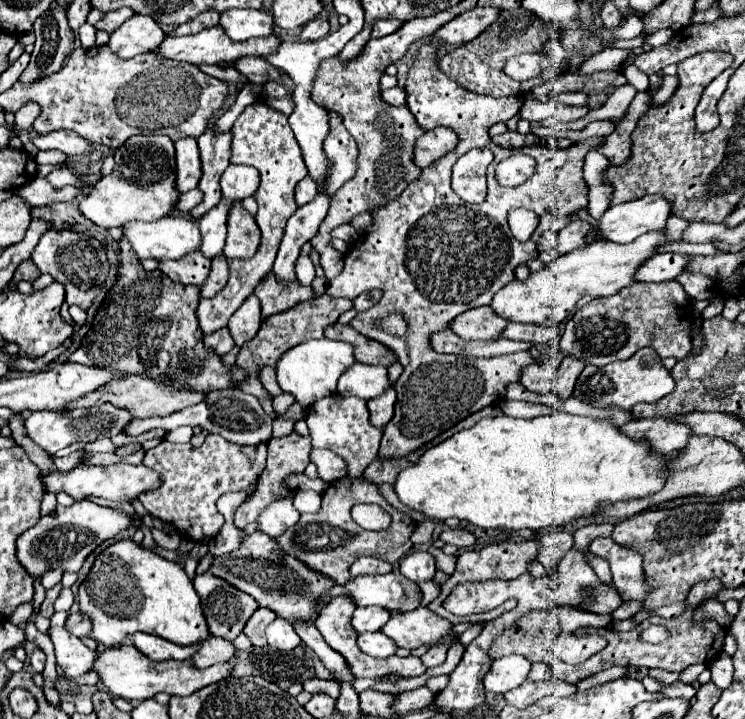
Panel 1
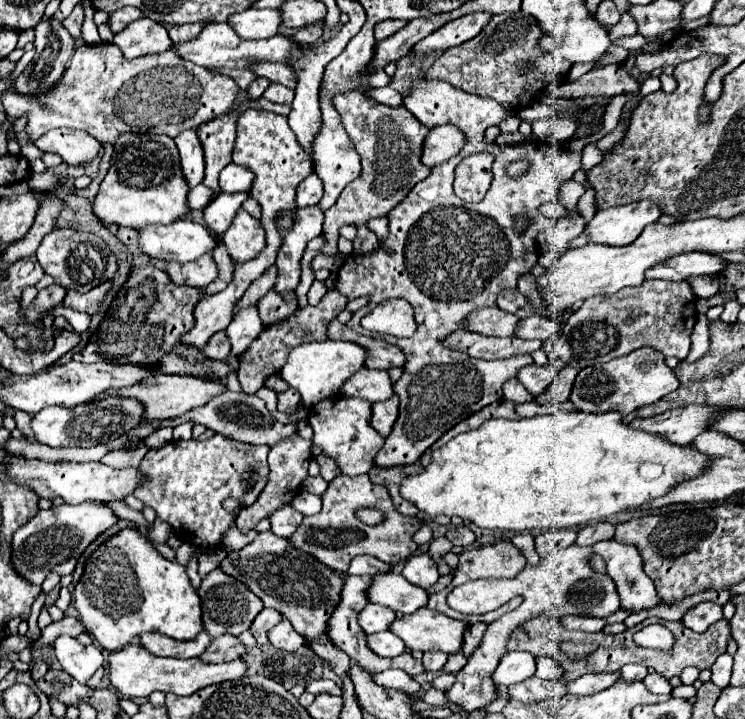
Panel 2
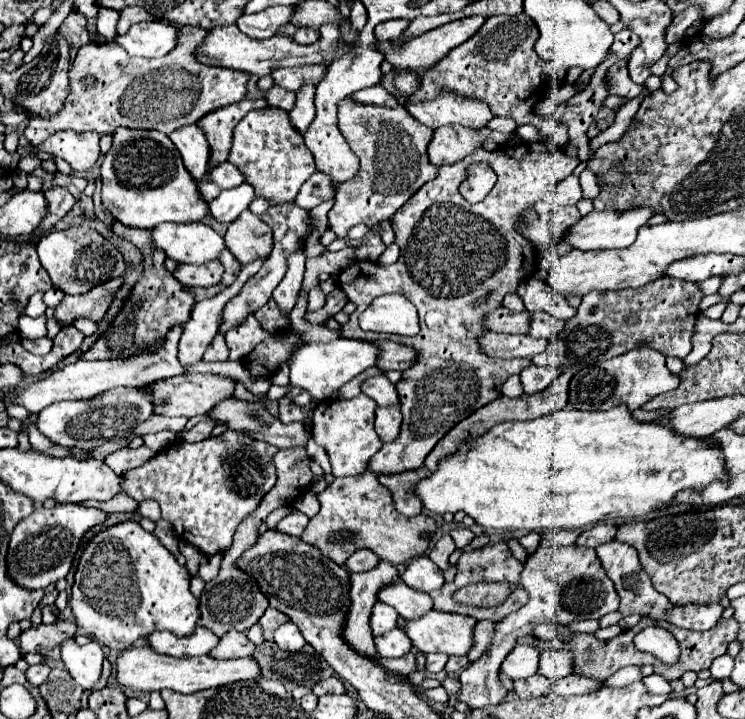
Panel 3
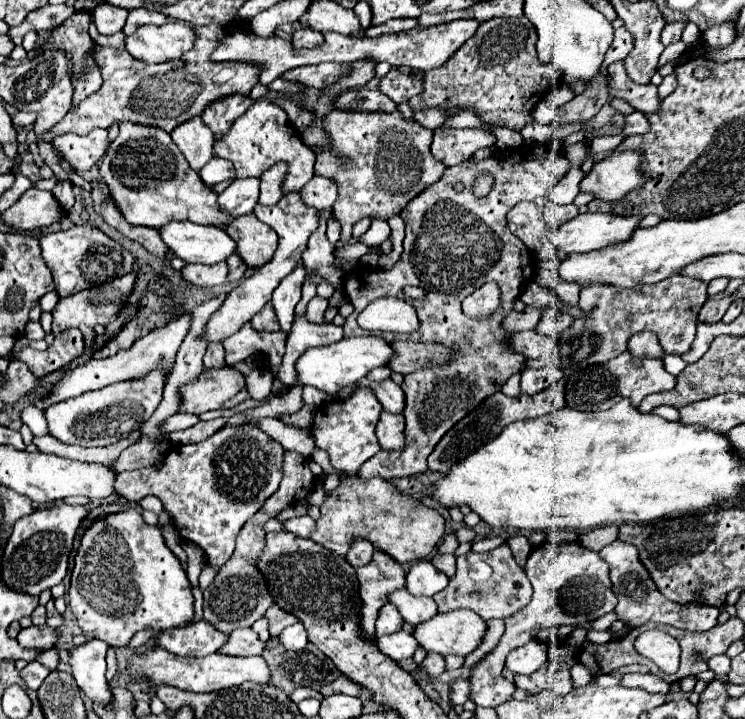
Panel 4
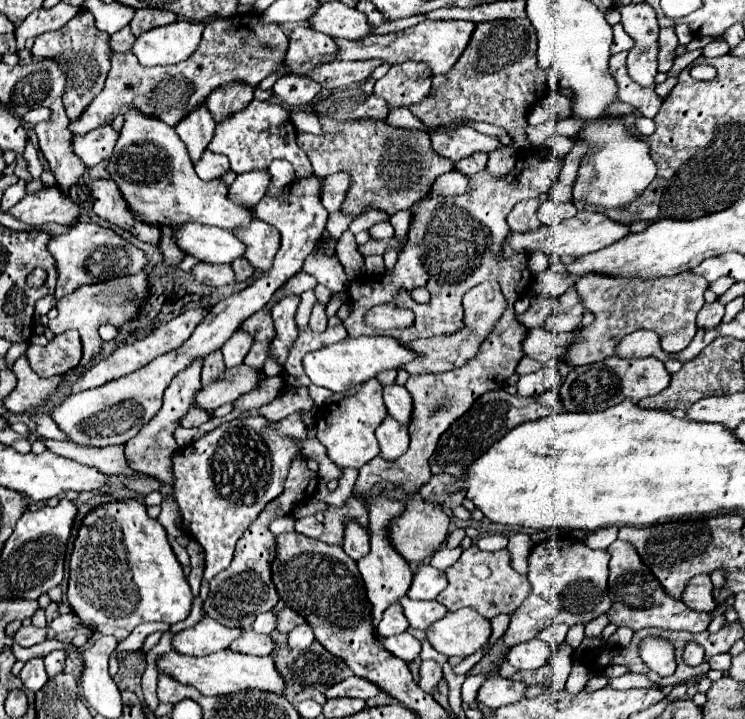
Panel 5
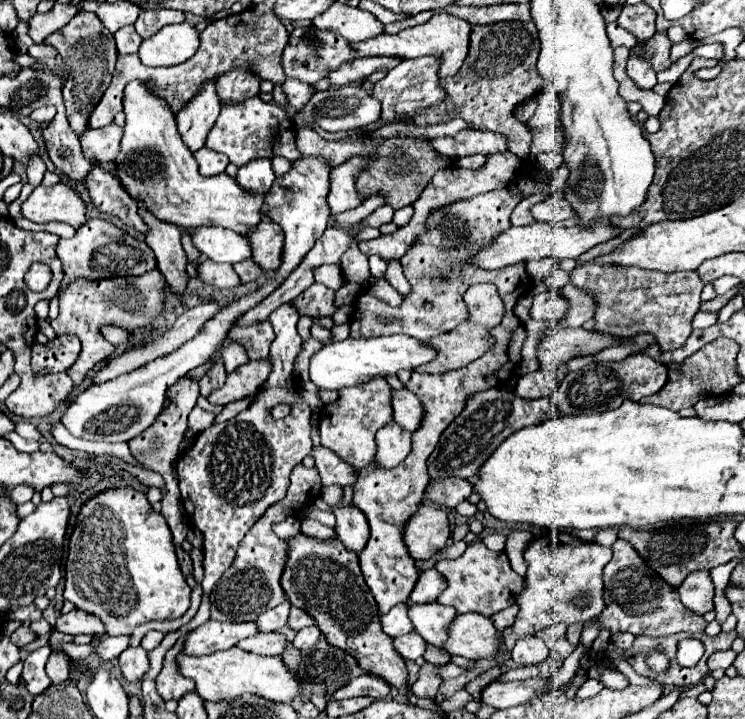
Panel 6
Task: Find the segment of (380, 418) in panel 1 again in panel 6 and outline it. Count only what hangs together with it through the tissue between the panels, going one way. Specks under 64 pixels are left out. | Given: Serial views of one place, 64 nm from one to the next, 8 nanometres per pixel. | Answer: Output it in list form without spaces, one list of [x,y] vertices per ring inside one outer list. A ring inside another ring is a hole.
[[[390,422],[386,428],[376,432],[376,446],[378,452],[374,456],[374,464],[380,464],[380,468],[394,468],[404,462],[412,450],[412,434],[404,432],[396,422]]]

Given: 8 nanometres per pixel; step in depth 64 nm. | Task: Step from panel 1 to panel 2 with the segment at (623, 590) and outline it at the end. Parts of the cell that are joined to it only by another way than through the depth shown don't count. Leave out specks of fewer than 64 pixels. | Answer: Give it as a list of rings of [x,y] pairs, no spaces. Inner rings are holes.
[[[606,540],[606,542],[594,544],[592,550],[594,550],[594,554],[602,556],[602,560],[606,562],[606,574],[616,584],[616,590],[620,594],[620,608],[622,610],[640,612],[640,610],[650,610],[650,608],[656,608],[656,606],[662,604],[662,600],[656,594],[656,588],[654,588],[652,580],[642,570],[642,558],[640,558],[640,554],[634,546],[620,544],[616,540]]]

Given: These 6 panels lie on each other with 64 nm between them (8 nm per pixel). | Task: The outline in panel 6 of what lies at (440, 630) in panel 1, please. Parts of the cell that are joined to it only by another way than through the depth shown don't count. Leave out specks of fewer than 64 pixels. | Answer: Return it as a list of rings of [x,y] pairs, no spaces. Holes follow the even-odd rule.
[[[458,614],[450,626],[446,650],[470,660],[494,660],[500,652],[500,638],[490,618],[480,614]]]

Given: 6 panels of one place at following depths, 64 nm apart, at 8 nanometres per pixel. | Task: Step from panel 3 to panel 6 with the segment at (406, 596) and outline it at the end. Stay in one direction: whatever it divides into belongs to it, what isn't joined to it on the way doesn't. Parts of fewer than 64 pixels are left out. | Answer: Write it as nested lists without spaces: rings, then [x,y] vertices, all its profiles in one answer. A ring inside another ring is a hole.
[[[434,602],[434,604],[408,604],[408,616],[410,616],[416,632],[428,644],[432,644],[434,648],[438,648],[442,654],[448,654],[448,652],[444,652],[444,640],[448,640],[448,624],[452,624],[452,620],[456,616],[456,610],[454,608],[442,606],[438,602]]]

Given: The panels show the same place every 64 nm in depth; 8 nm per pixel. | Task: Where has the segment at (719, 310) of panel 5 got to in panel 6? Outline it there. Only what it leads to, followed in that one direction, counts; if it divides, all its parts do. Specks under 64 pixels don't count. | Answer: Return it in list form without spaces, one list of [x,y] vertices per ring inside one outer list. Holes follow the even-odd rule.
[[[698,312],[692,320],[694,328],[708,328],[712,324],[716,324],[716,314],[710,314],[710,312]]]

